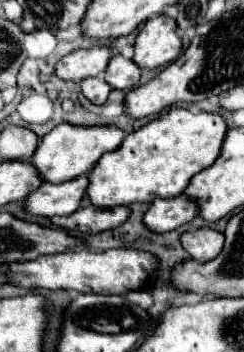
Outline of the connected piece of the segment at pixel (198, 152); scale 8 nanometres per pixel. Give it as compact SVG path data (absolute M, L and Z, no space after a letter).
M173 107L141 129L129 133L119 149L105 153L89 173L87 197L97 207L151 203L157 197L181 195L191 177L211 167L223 147L227 123L217 113L191 113Z

